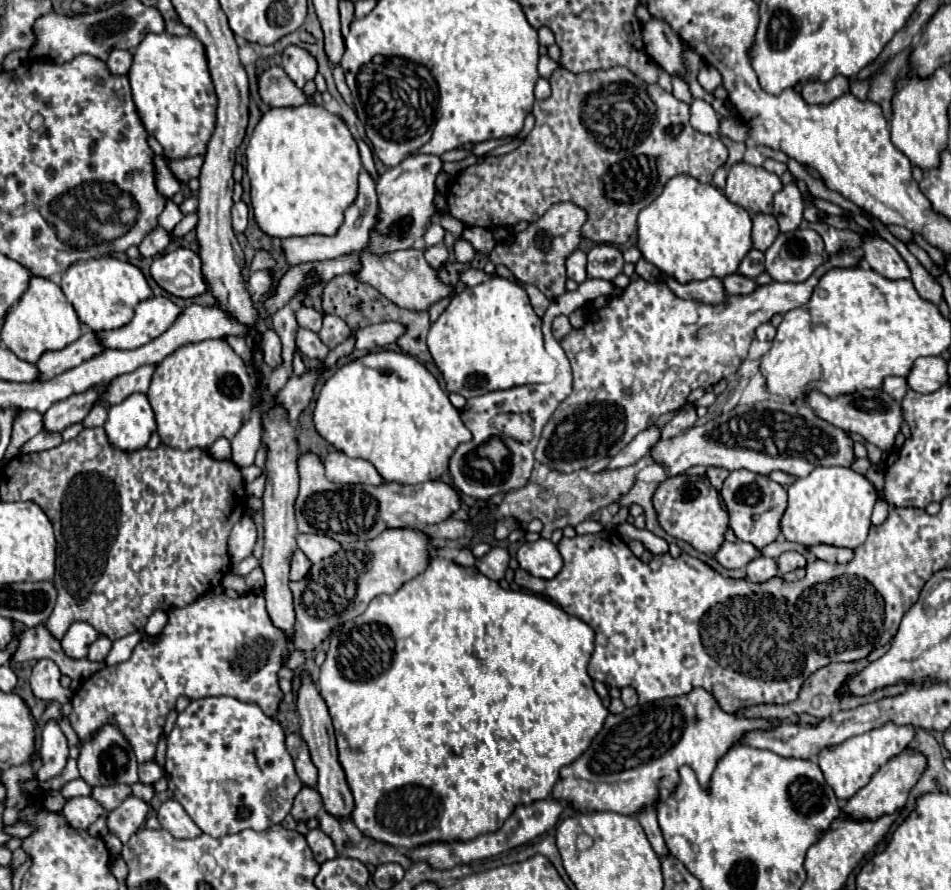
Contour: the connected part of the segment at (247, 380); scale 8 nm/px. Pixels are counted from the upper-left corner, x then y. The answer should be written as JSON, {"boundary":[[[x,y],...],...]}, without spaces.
{"boundary":[[[220,338],[184,346],[184,350],[176,350],[176,354],[164,358],[154,370],[146,396],[158,422],[160,440],[166,446],[208,450],[216,438],[232,440],[248,420],[254,402],[254,380],[242,358]]]}

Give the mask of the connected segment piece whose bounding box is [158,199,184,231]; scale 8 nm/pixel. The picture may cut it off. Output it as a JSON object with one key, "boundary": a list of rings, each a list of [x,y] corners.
{"boundary":[[[172,200],[166,201],[166,206],[158,218],[159,226],[167,231],[171,231],[183,218],[178,205]]]}

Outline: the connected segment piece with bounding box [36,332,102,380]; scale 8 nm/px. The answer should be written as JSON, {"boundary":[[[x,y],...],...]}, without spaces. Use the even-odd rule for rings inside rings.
{"boundary":[[[94,332],[82,334],[76,342],[68,344],[66,348],[42,354],[40,360],[36,362],[36,368],[40,372],[38,380],[52,380],[64,370],[70,370],[80,362],[84,362],[84,358],[92,358],[92,354],[100,354],[102,350],[100,346],[96,346],[96,342],[92,342],[92,334]]]}

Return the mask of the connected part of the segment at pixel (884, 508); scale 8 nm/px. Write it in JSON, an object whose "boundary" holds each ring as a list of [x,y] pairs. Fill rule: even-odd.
{"boundary":[[[878,500],[878,504],[874,506],[874,514],[872,514],[872,524],[882,524],[888,516],[888,502],[886,500]]]}

